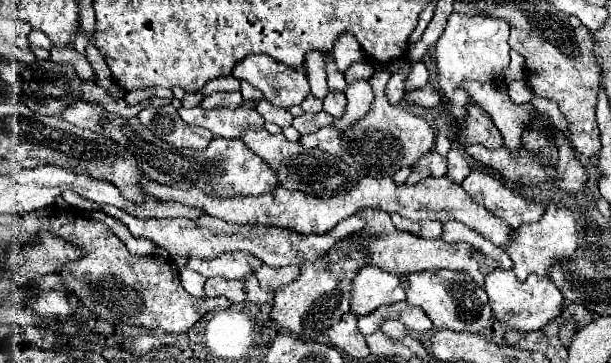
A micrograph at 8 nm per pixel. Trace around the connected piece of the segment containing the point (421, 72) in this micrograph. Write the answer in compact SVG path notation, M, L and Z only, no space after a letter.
M417 61L417 63L413 63L405 85L407 85L407 89L419 89L419 87L423 87L427 83L427 77L429 77L427 67L421 61Z

